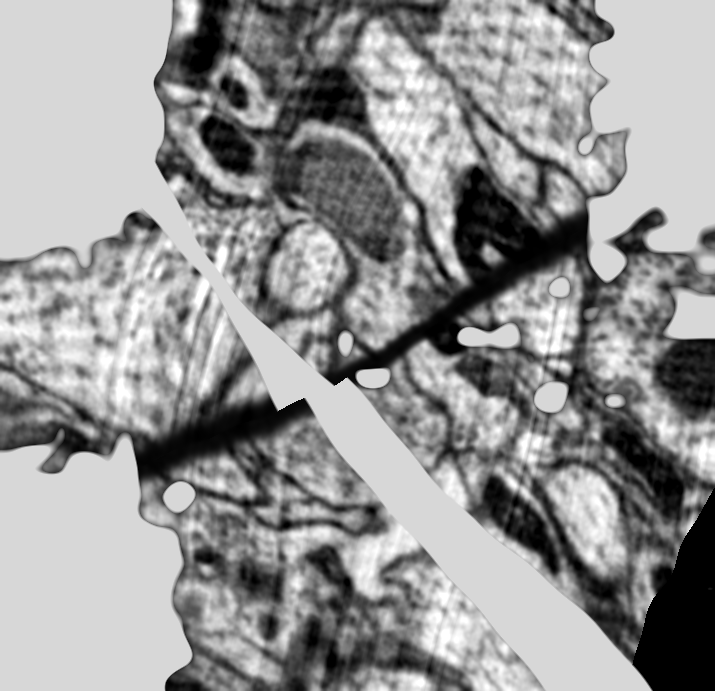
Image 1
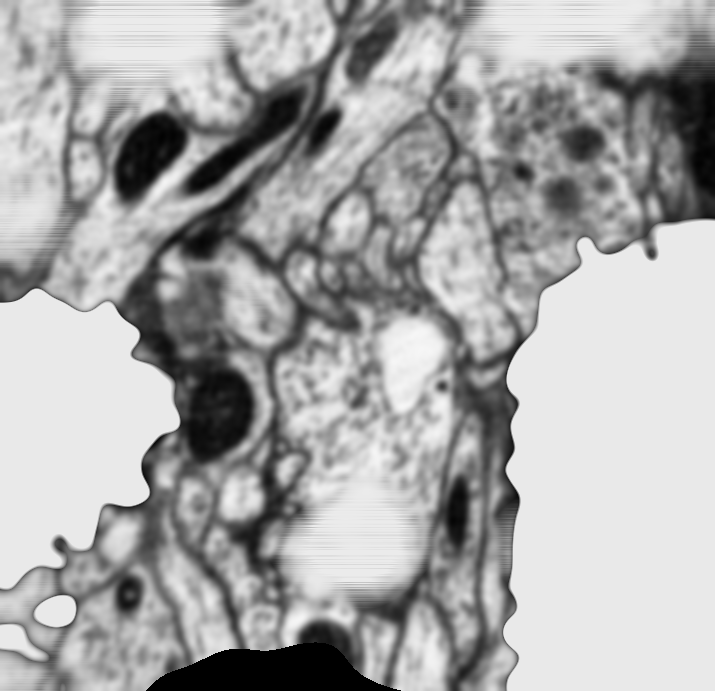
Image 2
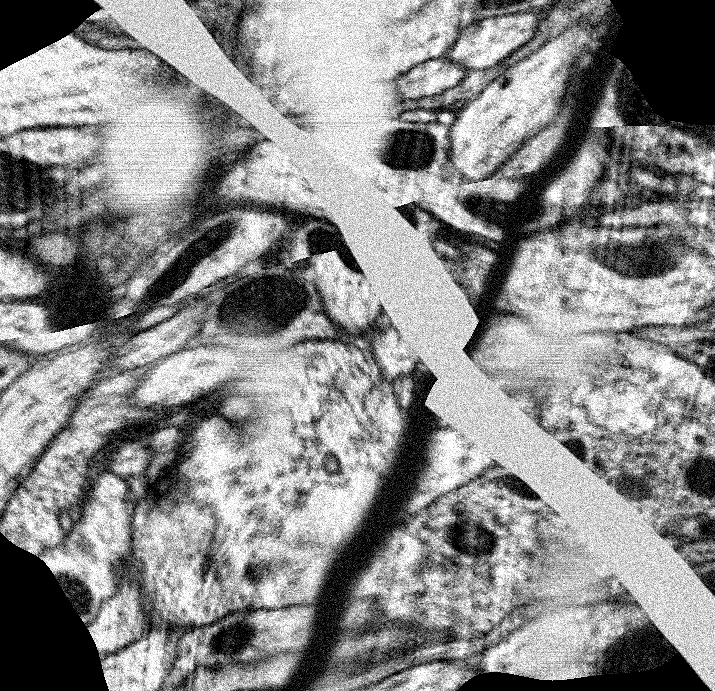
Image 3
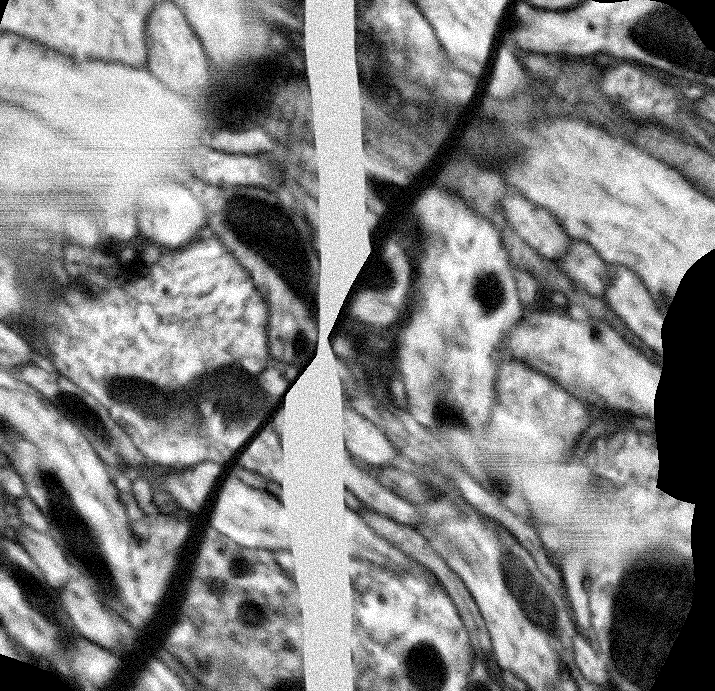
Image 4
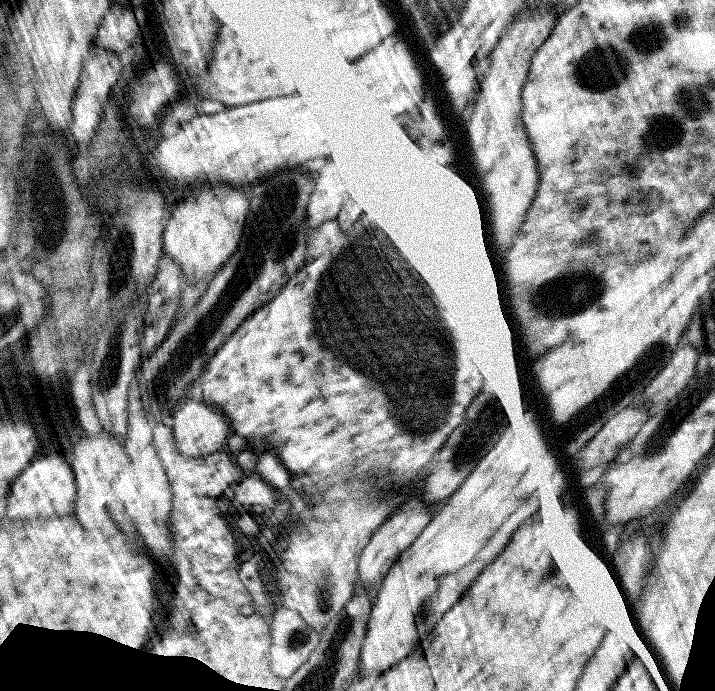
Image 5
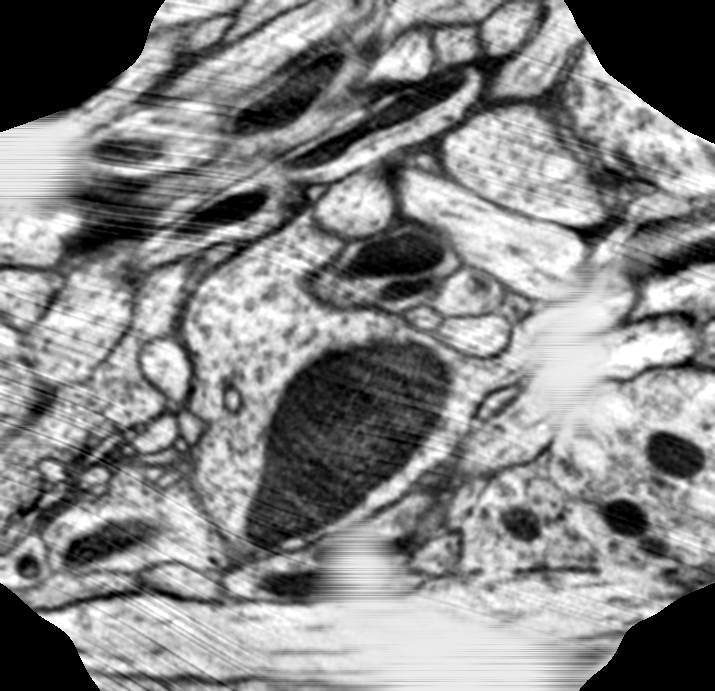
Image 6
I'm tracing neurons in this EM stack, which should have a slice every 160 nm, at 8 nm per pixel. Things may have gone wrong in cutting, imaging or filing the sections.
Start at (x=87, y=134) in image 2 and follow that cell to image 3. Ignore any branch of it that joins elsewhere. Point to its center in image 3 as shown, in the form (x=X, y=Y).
(x=432, y=79)

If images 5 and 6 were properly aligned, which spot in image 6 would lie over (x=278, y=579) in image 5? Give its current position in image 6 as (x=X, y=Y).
(x=65, y=514)

